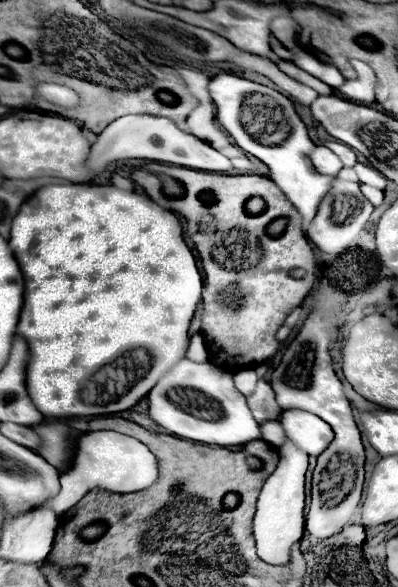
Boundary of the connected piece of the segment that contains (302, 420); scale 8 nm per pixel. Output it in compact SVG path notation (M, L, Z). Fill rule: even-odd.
M284 410L280 424L286 436L308 456L320 456L334 438L332 428L306 410Z

